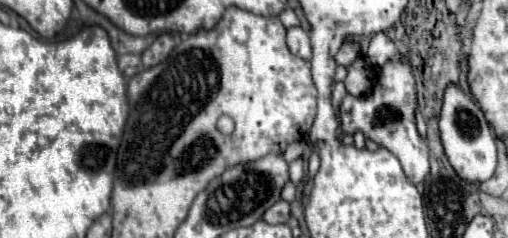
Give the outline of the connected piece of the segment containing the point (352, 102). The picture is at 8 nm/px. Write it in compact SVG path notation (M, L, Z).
M392 60L376 70L374 88L368 96L346 96L340 104L340 120L342 120L342 132L354 134L356 130L362 130L366 138L372 138L386 150L390 150L402 164L404 174L412 184L420 184L428 172L428 144L418 134L416 122L414 122L414 108L416 108L416 82L412 76L412 68L406 60Z

